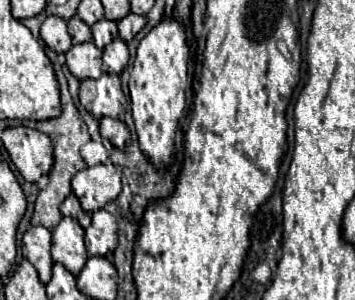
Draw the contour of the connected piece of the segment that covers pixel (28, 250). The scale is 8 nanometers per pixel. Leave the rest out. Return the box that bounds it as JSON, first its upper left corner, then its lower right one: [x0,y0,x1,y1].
[23,227,53,283]

